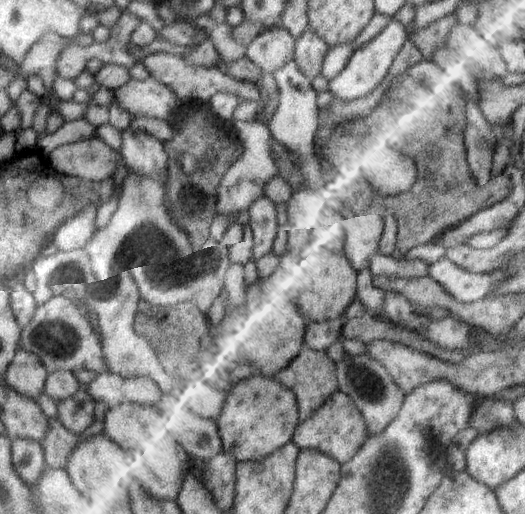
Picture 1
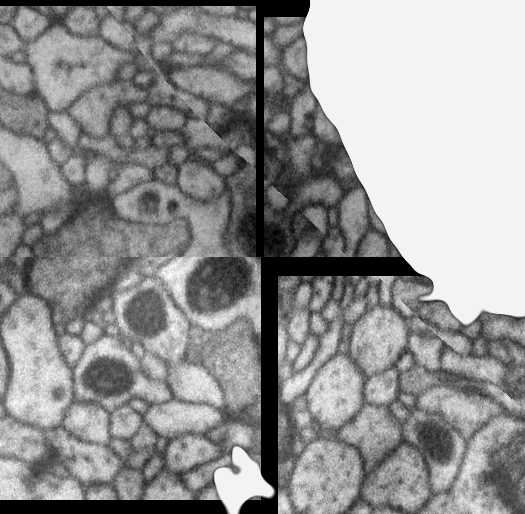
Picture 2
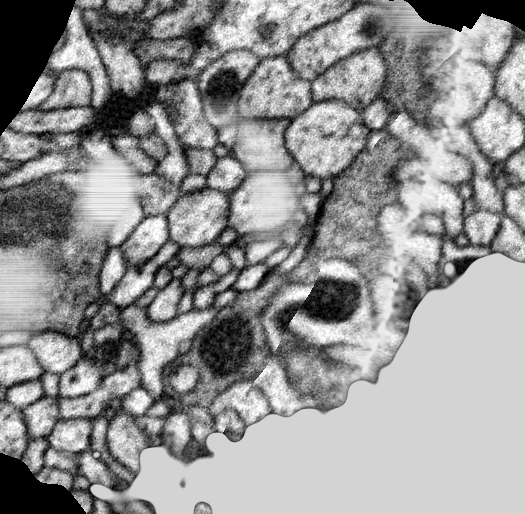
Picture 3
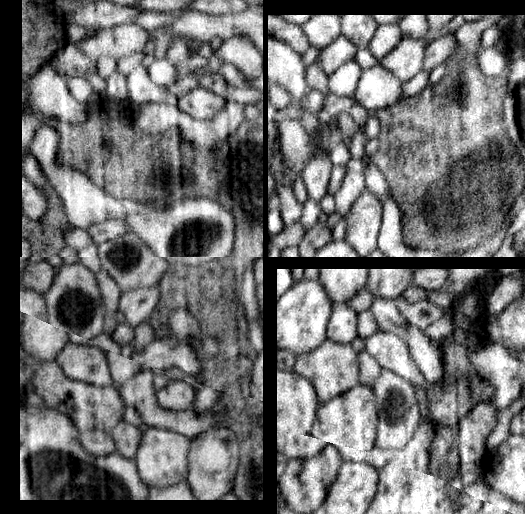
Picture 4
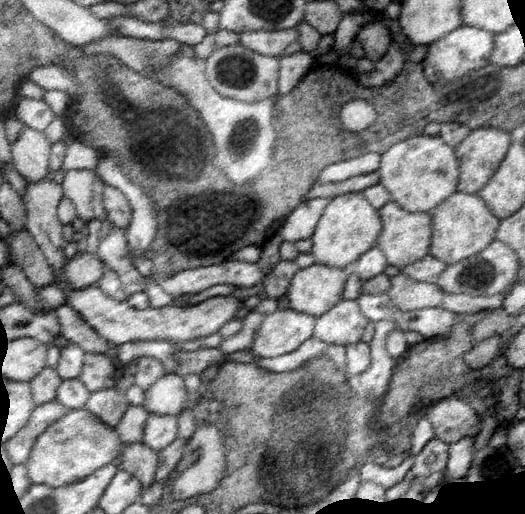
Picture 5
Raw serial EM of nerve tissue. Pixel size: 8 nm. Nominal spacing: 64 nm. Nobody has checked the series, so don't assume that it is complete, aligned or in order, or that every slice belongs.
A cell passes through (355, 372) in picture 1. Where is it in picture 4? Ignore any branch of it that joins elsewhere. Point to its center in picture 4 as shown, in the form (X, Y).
(399, 416)

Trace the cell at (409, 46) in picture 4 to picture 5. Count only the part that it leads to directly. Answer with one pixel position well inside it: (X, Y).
(161, 432)

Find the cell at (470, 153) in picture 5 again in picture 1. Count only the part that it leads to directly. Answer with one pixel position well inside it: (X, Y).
(264, 487)

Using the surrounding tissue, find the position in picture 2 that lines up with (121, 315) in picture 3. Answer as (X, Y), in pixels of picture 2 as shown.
(342, 180)

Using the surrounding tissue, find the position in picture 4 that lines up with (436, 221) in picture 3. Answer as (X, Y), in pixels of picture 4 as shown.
(140, 335)

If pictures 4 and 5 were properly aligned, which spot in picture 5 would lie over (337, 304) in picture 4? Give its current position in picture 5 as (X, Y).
(352, 264)

